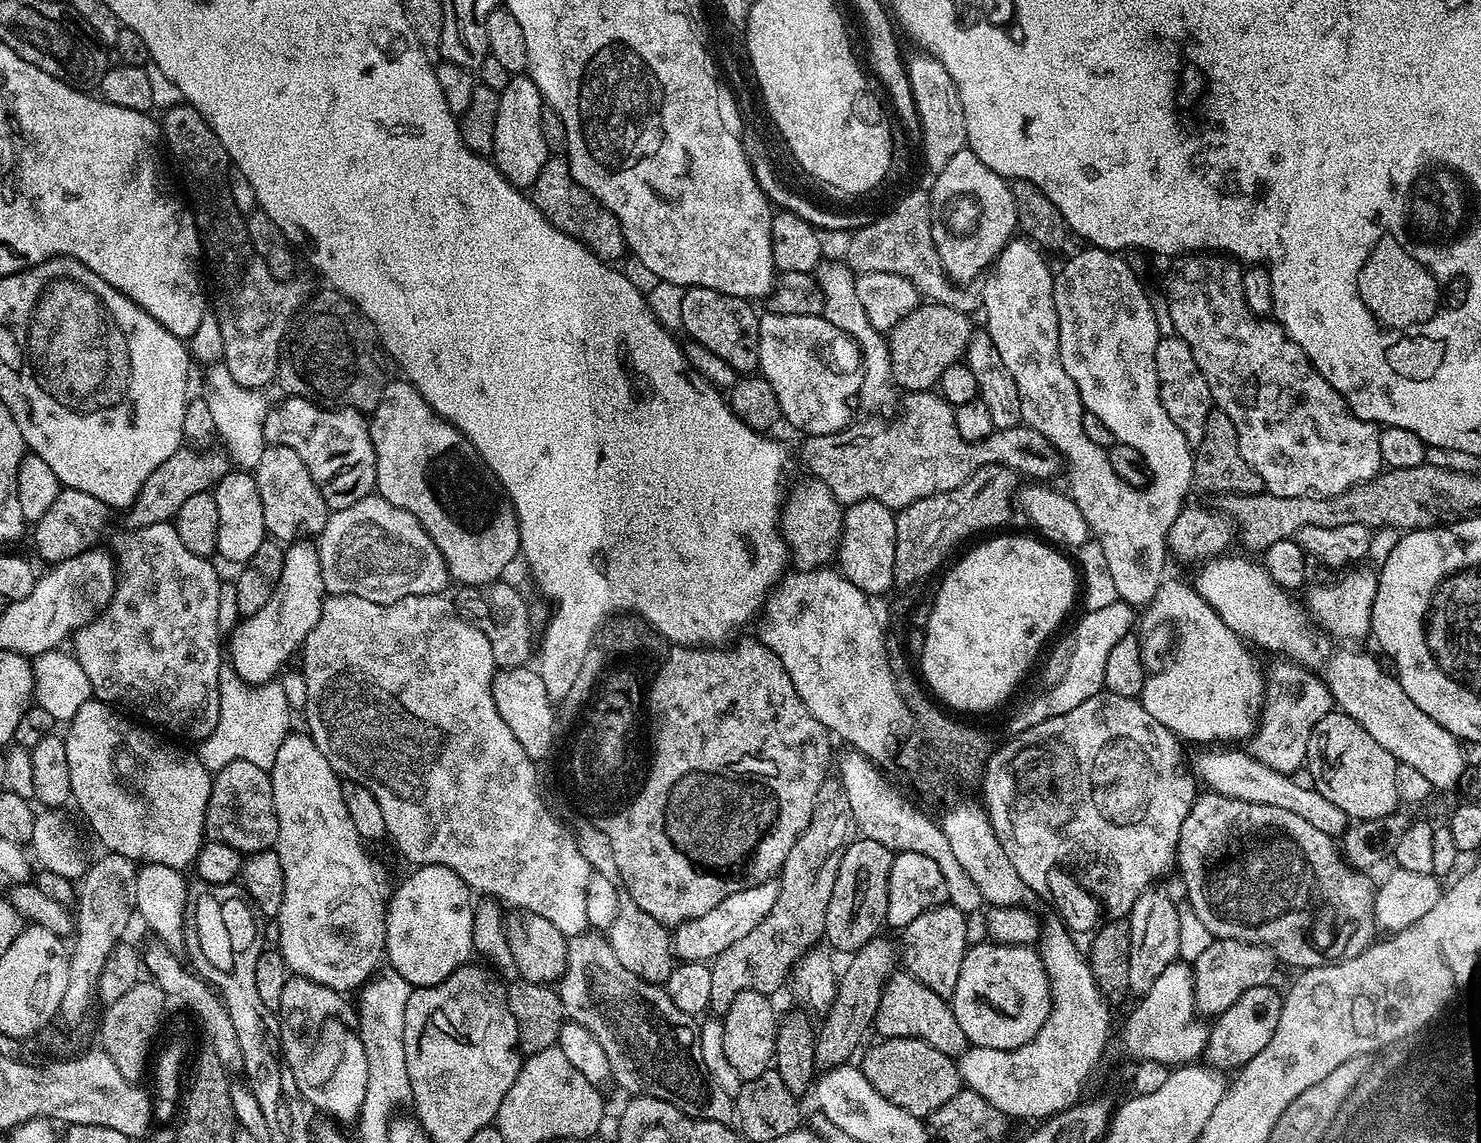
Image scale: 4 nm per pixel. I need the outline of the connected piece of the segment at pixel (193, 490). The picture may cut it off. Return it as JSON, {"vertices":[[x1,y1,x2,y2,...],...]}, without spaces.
{"vertices":[[182,446,146,482,142,482,142,490,134,498,134,502,128,505,126,515,128,515,129,529,145,528,155,524,163,524,171,521,178,514,178,506,190,498,190,494,202,494,209,491,215,484,230,471,230,461,228,453,223,450,217,452,195,452,195,447]]}

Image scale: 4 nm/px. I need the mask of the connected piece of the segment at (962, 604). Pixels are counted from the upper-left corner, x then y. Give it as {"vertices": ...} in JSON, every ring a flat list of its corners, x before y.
{"vertices":[[1004,534,993,535,993,540,970,549,945,574,940,589,935,589,929,622,923,627,925,645,918,661,919,675,941,705,960,712,988,712,998,707,1023,682,1044,643,1057,635,1056,627,1078,600,1077,569,1059,547,1032,536,1000,535]]}

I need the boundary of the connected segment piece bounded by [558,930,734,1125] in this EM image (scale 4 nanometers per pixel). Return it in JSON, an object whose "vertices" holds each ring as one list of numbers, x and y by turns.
{"vertices":[[589,930,569,936,566,941,566,970,558,981,564,1015,568,1020,586,1026,586,1030,598,1038,602,1050,606,1050,606,1059,610,1061,612,1080,620,1083,628,1094,653,1096,659,1103,678,1106,678,1110,693,1116,695,1120,731,1125,734,1120,734,1100,726,1090,722,1090,722,1086,718,1086,718,1082,714,1082,714,1078,710,1078,706,1062,702,1062,697,1021,678,1010,661,985,646,982,638,978,638,974,630,974,630,970,626,970,622,962,614,958,607,935]]}

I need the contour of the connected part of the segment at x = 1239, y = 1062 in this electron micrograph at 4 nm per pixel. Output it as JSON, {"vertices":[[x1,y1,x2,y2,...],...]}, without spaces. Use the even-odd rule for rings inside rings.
{"vertices":[[1268,984,1246,990,1246,994,1242,994,1234,1006,1211,1021,1203,1059,1216,1070,1243,1068,1246,1062,1250,1062,1250,1058,1254,1058,1254,1054,1259,1054,1264,1049,1266,1042,1270,1042,1270,1037,1274,1035,1274,1030,1278,1027,1281,999,1281,993,1276,993]]}

